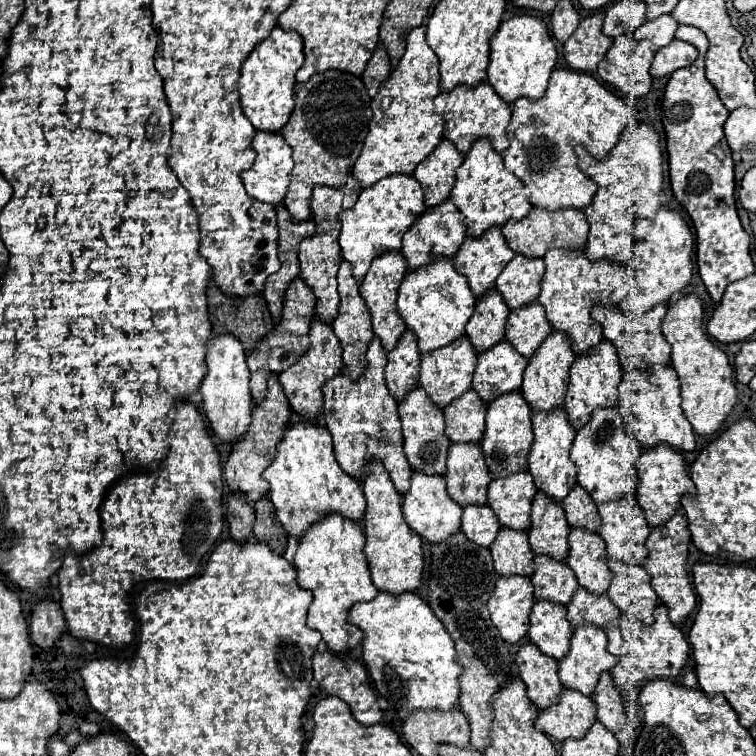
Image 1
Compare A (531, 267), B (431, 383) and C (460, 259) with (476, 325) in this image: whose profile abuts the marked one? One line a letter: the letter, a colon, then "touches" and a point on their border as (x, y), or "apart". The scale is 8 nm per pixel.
A: touches (502, 297)
B: touches (471, 342)
C: touches (485, 292)

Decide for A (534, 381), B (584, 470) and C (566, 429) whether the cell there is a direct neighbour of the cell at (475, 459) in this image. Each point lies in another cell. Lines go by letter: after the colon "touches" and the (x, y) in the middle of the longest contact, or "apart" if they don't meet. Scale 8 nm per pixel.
A: apart
B: apart
C: apart

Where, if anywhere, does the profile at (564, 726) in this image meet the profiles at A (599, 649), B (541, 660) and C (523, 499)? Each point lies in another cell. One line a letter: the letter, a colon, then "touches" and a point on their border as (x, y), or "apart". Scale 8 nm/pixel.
A: touches (577, 690)
B: touches (553, 702)
C: apart

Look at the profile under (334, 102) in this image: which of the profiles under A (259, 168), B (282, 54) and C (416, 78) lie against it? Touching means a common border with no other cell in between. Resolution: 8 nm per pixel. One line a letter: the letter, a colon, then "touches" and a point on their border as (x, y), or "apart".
A: touches (292, 160)
B: touches (293, 106)
C: touches (366, 133)

